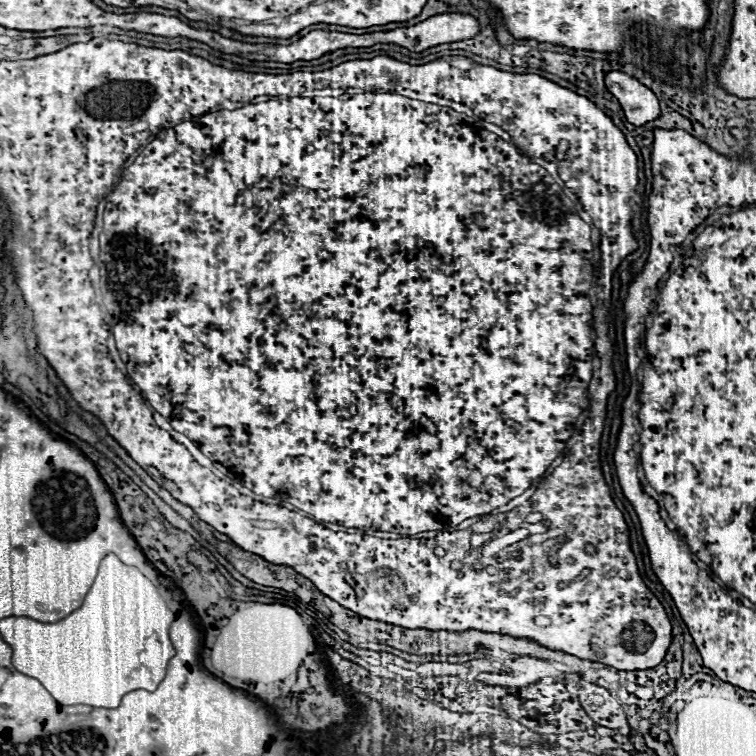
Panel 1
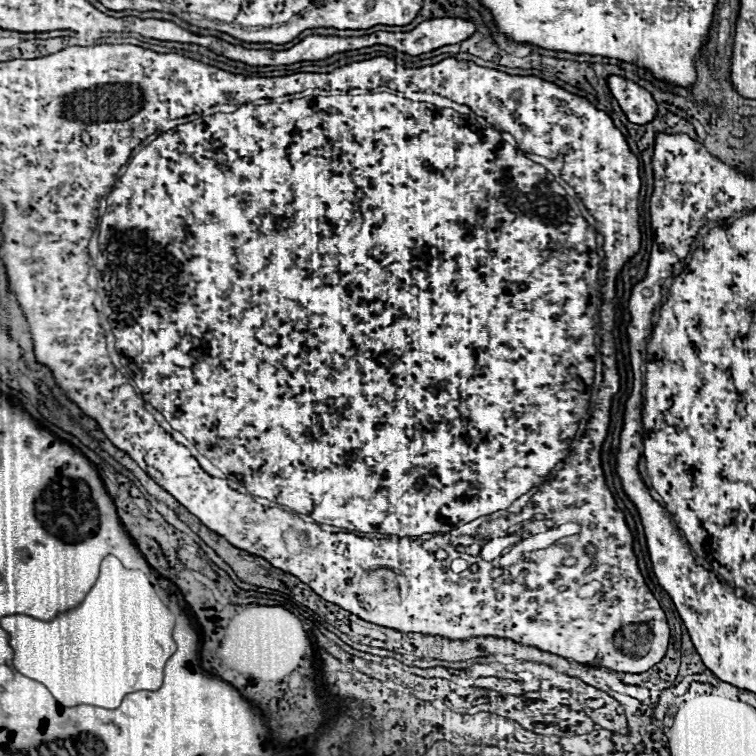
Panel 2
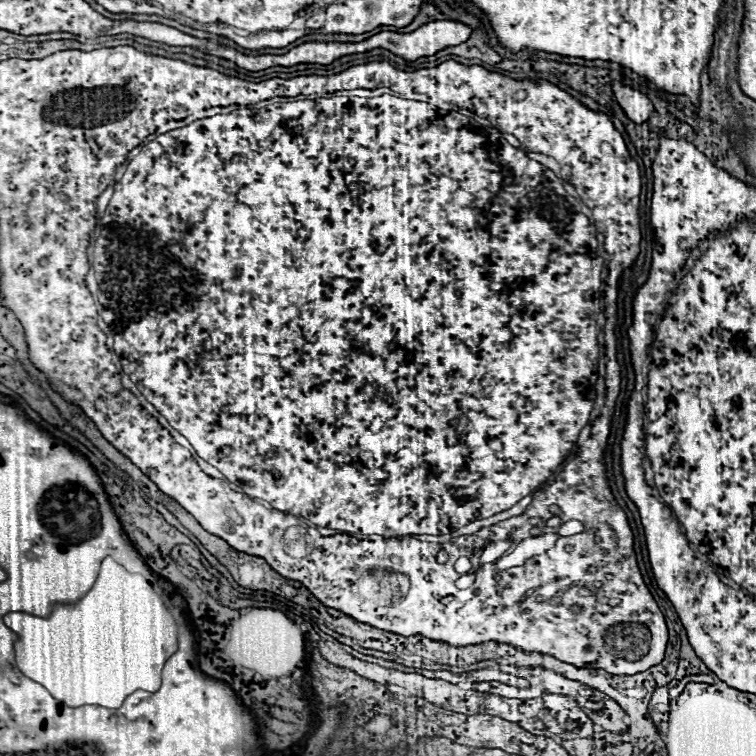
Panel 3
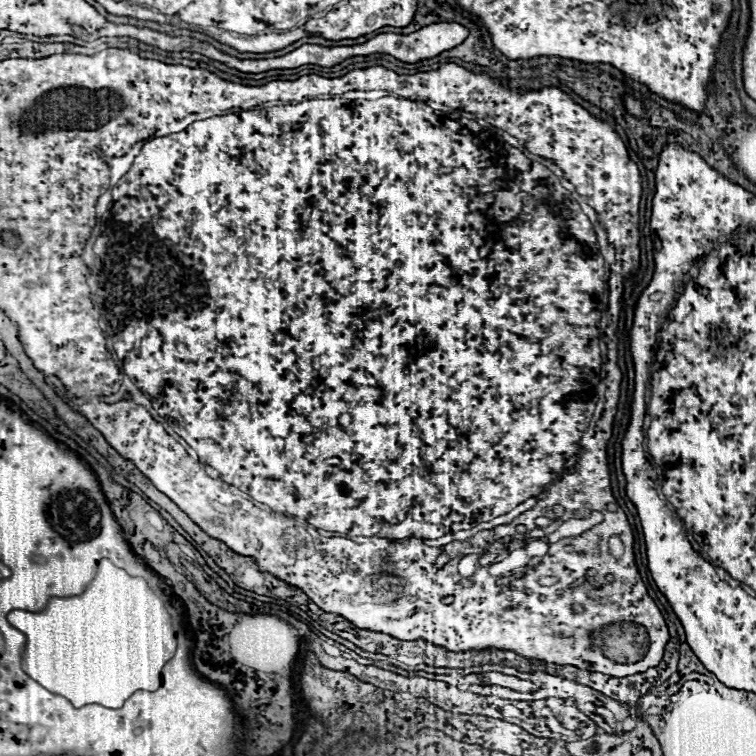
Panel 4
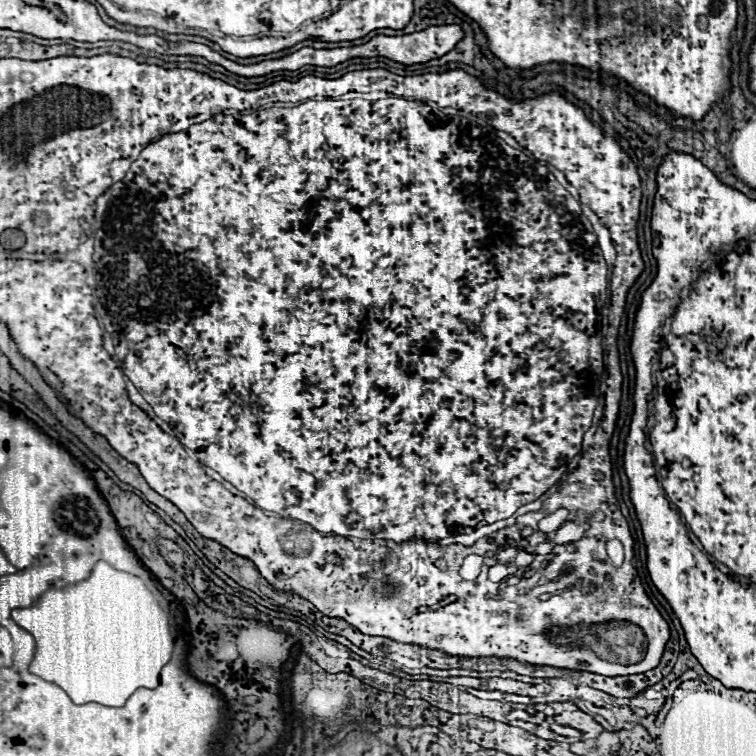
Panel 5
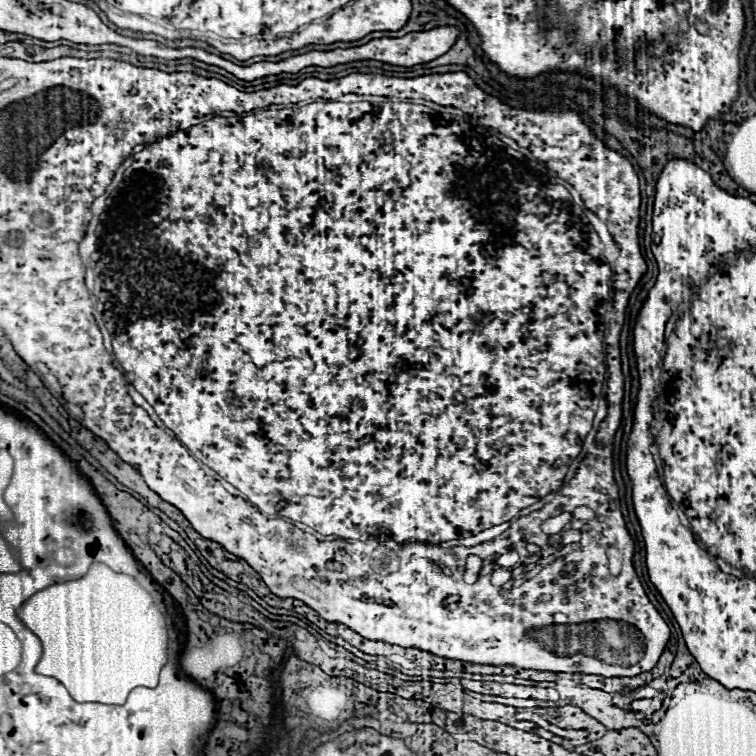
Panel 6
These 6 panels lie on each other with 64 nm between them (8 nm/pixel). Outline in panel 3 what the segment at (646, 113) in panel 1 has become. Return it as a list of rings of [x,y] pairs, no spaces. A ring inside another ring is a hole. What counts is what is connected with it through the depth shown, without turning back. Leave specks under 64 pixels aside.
[[[614,82],[612,88],[614,88],[614,96],[616,96],[618,104],[622,106],[622,110],[626,112],[626,116],[632,122],[642,124],[652,116],[654,104],[650,102],[650,98],[646,94],[642,94],[640,90],[634,90],[630,86],[624,86],[622,82]]]

